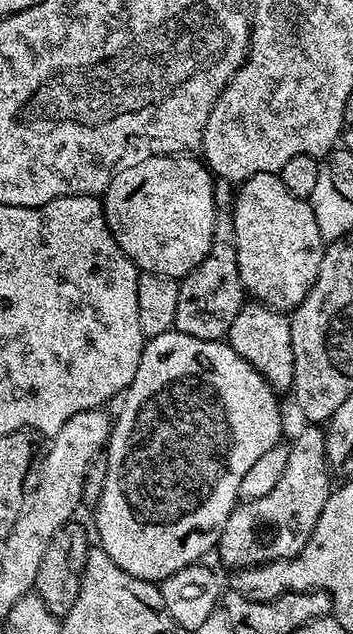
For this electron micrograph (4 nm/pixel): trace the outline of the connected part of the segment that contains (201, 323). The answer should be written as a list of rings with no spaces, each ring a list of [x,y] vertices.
[[[216,178],[212,183],[214,192],[214,236],[210,252],[183,278],[179,279],[178,312],[174,312],[174,329],[198,340],[221,341],[227,335],[234,316],[246,303],[246,291],[238,272],[238,252],[234,236],[234,216],[232,208],[236,204],[233,183],[224,178]]]

